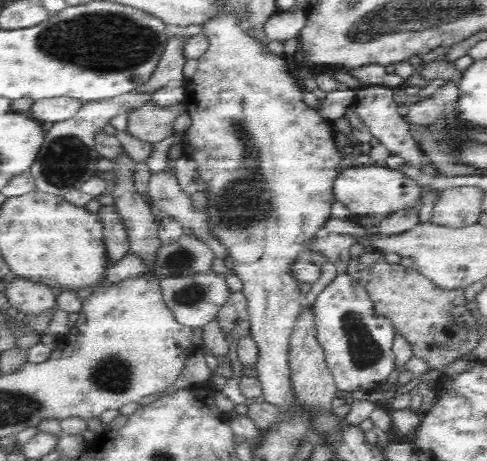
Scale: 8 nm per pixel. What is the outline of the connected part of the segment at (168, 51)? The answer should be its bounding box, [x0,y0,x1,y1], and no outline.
[136,36,188,93]

